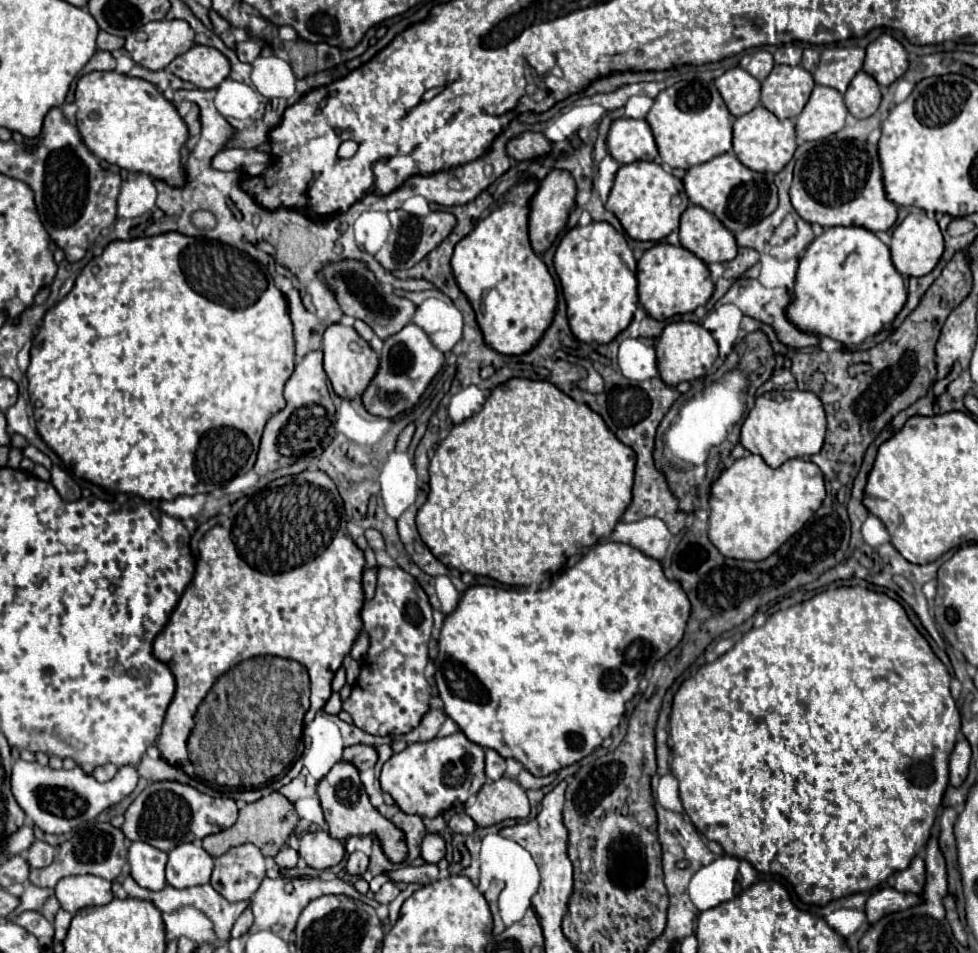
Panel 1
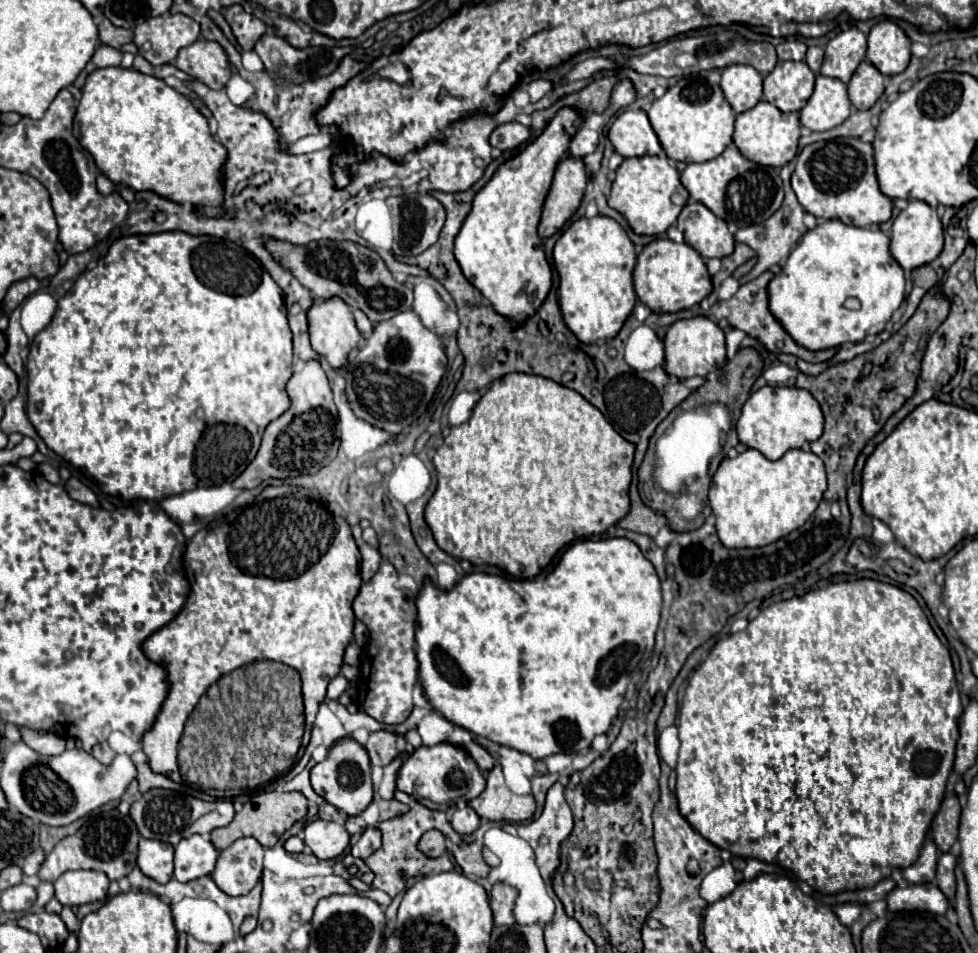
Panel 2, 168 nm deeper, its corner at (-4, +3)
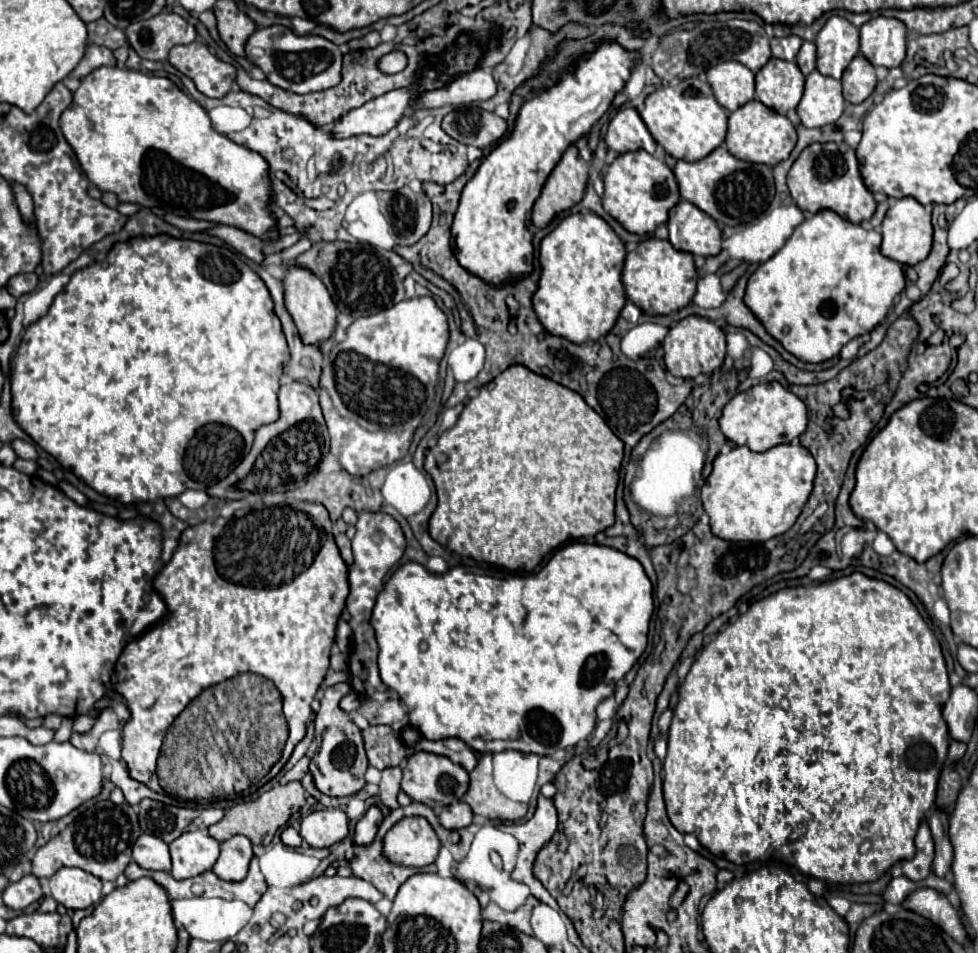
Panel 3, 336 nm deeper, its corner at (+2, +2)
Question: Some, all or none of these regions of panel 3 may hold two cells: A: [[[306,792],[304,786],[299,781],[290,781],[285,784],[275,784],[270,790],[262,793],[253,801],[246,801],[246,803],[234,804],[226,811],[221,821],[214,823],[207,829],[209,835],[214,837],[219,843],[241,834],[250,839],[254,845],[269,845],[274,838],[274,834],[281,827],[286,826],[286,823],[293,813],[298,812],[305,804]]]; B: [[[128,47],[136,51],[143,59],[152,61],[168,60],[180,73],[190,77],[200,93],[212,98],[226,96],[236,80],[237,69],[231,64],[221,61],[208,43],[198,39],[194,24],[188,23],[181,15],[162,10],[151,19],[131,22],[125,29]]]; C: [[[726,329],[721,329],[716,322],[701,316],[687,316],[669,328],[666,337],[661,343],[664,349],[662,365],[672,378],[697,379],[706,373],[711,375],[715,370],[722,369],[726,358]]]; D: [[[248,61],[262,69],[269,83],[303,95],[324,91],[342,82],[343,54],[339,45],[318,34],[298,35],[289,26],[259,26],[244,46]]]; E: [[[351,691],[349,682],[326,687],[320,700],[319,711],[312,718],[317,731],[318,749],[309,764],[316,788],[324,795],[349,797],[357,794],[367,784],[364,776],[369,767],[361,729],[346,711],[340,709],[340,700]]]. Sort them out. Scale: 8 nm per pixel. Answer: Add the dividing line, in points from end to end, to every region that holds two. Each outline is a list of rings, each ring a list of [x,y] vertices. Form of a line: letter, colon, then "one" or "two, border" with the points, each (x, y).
A: one
B: two, border (197, 39), (187, 43), (176, 44), (168, 52), (167, 59)
C: one
D: one
E: one

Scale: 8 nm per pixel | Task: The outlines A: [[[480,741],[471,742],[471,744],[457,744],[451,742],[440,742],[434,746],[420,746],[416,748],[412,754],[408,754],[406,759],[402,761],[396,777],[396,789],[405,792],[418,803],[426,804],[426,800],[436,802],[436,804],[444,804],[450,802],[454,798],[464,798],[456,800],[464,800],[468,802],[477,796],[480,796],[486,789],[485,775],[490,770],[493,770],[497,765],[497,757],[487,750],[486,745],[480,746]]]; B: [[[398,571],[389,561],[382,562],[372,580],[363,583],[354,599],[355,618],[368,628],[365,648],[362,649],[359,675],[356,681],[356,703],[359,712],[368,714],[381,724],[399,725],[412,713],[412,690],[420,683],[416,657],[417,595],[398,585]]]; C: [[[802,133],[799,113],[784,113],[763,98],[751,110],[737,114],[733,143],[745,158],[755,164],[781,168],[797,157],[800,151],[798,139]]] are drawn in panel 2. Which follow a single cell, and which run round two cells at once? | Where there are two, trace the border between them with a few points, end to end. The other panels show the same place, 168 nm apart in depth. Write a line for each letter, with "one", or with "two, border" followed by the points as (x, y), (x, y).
A: two, border (457, 746), (462, 746), (485, 774)
B: one
C: one

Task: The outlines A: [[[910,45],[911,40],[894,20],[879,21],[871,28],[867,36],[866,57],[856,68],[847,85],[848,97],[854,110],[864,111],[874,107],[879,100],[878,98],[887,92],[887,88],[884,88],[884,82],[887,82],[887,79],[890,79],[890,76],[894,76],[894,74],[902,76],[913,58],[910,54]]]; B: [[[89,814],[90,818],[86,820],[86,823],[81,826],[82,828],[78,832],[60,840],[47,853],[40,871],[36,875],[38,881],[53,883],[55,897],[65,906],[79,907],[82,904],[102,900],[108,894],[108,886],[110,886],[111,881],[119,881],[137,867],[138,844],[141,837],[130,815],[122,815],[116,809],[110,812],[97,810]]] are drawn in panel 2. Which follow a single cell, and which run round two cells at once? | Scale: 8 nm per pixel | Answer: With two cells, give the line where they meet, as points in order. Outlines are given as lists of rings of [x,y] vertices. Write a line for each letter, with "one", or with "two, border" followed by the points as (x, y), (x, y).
A: two, border (865, 59), (876, 68), (886, 79)
B: two, border (110, 881), (99, 870), (81, 868), (64, 871), (52, 882)

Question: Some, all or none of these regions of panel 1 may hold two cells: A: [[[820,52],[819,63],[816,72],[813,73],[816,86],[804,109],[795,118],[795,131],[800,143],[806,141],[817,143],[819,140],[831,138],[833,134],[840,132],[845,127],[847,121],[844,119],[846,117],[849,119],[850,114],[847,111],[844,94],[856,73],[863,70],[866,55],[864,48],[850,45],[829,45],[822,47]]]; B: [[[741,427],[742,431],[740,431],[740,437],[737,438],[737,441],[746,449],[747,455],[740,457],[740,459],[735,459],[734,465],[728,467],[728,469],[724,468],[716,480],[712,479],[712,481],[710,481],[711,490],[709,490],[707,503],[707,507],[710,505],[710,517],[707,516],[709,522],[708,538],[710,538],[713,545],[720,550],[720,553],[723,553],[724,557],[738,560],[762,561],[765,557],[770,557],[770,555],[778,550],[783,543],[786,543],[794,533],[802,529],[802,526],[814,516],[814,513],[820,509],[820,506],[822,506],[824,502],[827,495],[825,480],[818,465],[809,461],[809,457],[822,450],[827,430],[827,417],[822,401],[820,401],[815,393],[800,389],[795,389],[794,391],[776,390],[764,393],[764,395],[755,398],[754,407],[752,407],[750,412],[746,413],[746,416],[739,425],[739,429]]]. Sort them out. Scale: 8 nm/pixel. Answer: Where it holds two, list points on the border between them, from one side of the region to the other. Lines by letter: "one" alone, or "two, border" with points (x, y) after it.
A: two, border (816, 84), (831, 86), (843, 94)
B: two, border (747, 452), (758, 454), (772, 467), (779, 466), (788, 458), (808, 458)

